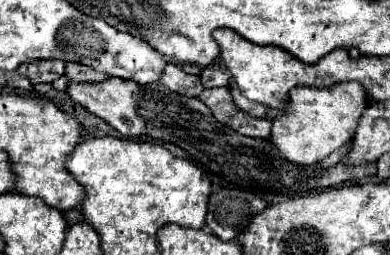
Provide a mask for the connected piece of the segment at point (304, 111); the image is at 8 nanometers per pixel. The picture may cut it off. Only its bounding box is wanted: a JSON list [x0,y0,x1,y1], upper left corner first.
[270,82,370,164]

